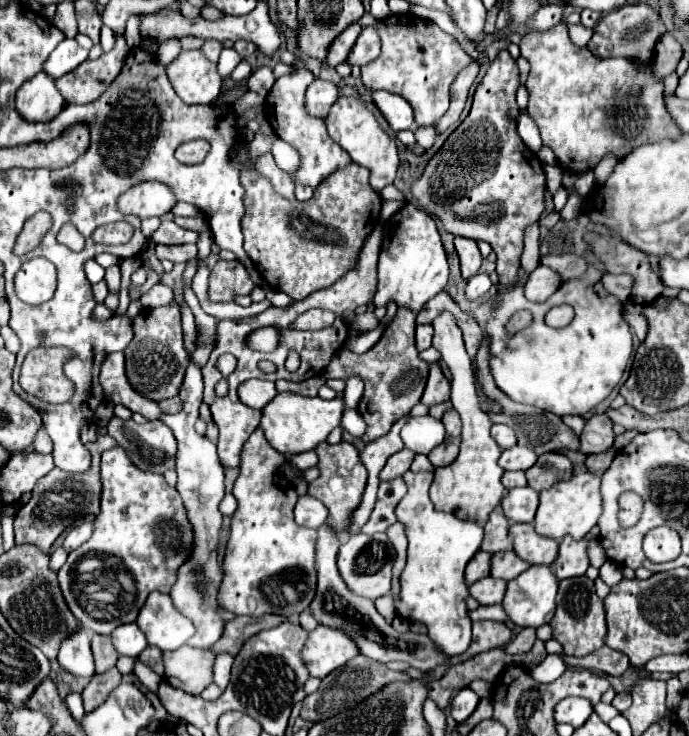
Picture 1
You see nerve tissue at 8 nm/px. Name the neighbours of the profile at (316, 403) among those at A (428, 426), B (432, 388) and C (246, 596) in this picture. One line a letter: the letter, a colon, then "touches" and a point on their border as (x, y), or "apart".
A: apart
B: apart
C: touches (271, 445)

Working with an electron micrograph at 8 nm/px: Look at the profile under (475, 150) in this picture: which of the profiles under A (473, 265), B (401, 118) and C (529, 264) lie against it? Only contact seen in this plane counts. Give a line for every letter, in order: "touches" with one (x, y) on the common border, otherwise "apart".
A: touches (467, 237)
B: apart
C: touches (524, 243)

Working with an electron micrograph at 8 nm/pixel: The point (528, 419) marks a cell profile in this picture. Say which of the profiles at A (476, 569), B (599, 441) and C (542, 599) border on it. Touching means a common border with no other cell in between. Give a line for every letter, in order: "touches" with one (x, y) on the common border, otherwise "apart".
A: apart
B: touches (579, 442)
C: apart

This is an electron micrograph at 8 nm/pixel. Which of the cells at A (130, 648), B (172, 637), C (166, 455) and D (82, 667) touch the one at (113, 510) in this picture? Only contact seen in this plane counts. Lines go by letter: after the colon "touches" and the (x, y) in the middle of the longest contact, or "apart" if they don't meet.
A: touches (121, 626)
B: touches (146, 599)
C: touches (136, 463)
D: touches (87, 629)

